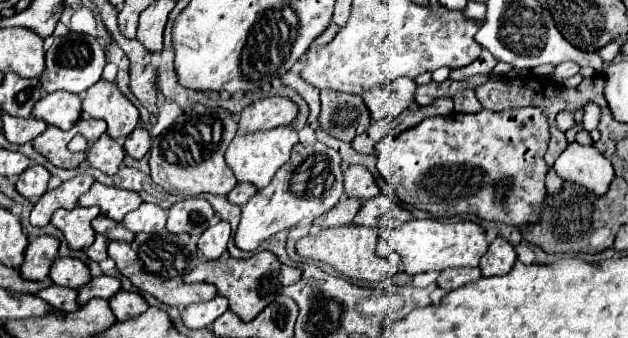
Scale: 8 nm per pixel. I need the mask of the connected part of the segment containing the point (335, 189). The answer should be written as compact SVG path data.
M315 142L297 144L289 162L277 170L275 178L259 190L241 212L241 222L235 234L235 244L241 250L255 250L265 238L277 234L279 230L297 226L299 222L313 222L321 214L329 212L343 194L343 172L341 156L337 150Z

